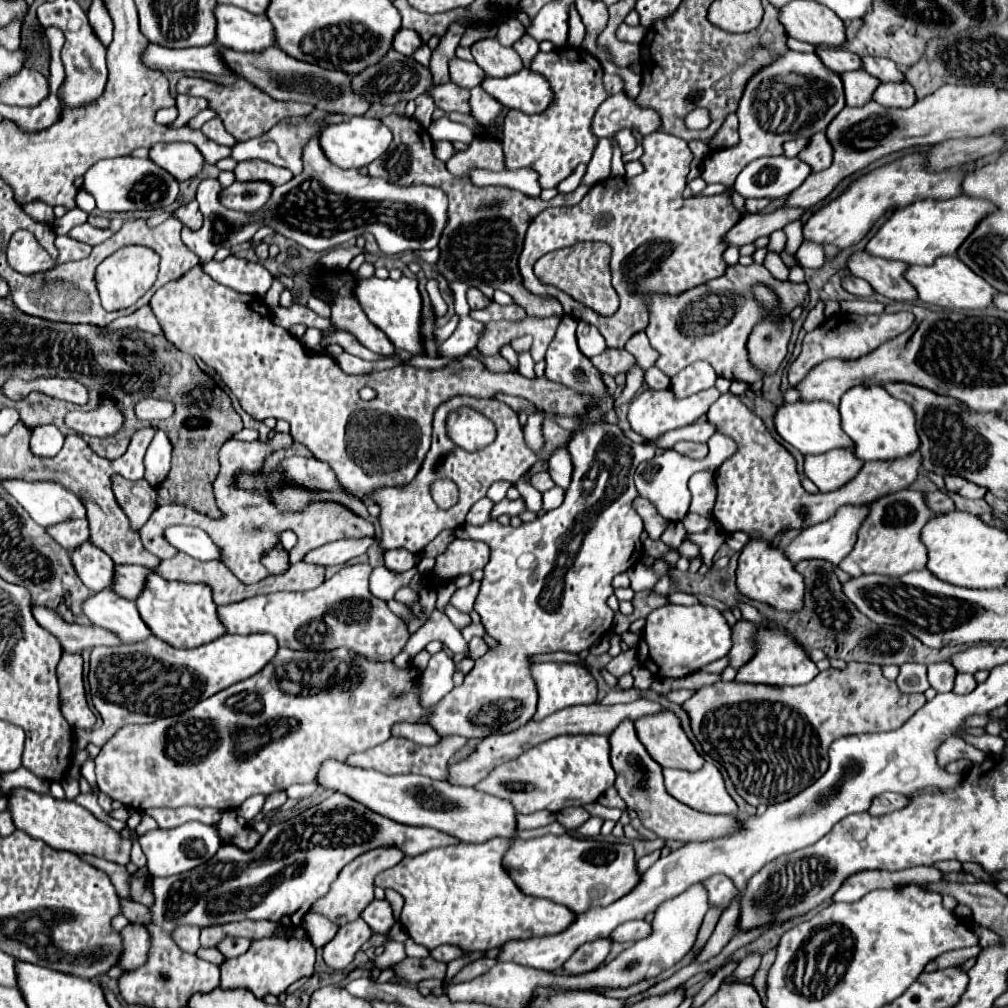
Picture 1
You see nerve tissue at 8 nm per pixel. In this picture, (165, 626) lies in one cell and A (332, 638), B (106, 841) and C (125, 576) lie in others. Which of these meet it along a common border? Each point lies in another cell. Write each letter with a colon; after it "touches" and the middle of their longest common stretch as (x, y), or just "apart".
A: touches (220, 620)
B: apart
C: touches (144, 584)

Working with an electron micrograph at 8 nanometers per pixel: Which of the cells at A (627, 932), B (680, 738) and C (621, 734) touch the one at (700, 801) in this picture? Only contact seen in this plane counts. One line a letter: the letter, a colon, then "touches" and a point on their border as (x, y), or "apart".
A: apart
B: touches (683, 769)
C: touches (686, 804)

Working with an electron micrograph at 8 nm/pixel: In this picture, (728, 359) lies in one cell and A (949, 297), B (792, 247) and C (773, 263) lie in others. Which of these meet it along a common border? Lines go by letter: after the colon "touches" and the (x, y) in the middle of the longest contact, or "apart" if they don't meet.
A: apart
B: apart
C: touches (773, 275)

